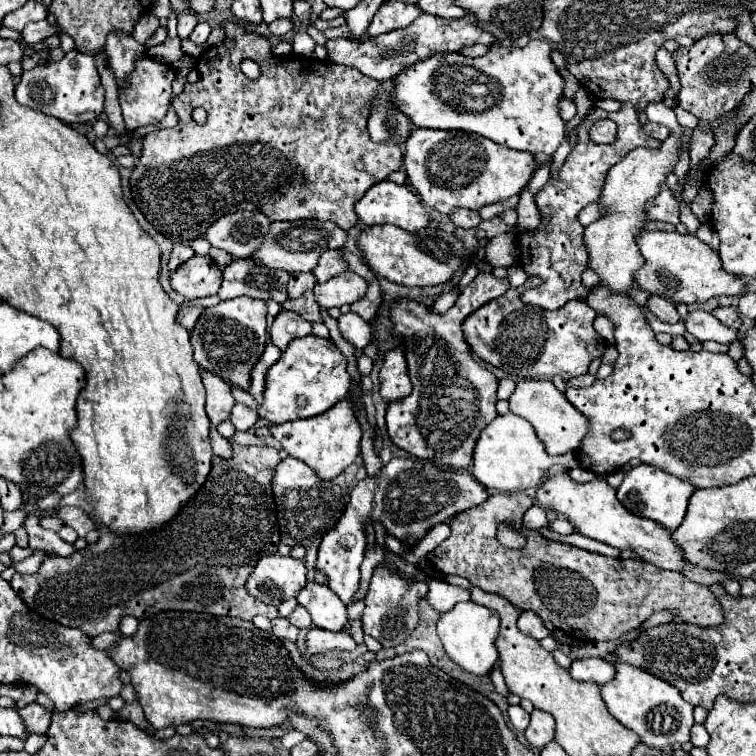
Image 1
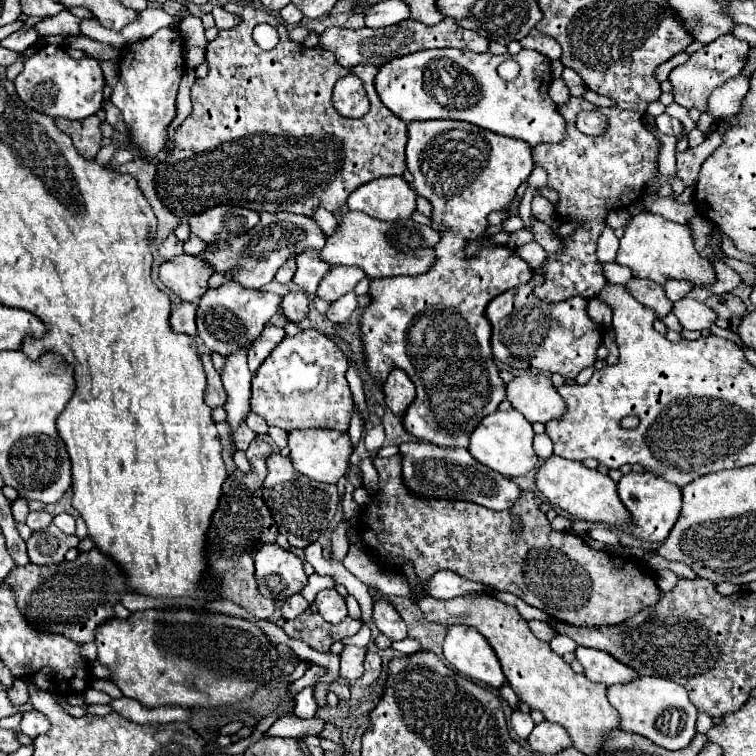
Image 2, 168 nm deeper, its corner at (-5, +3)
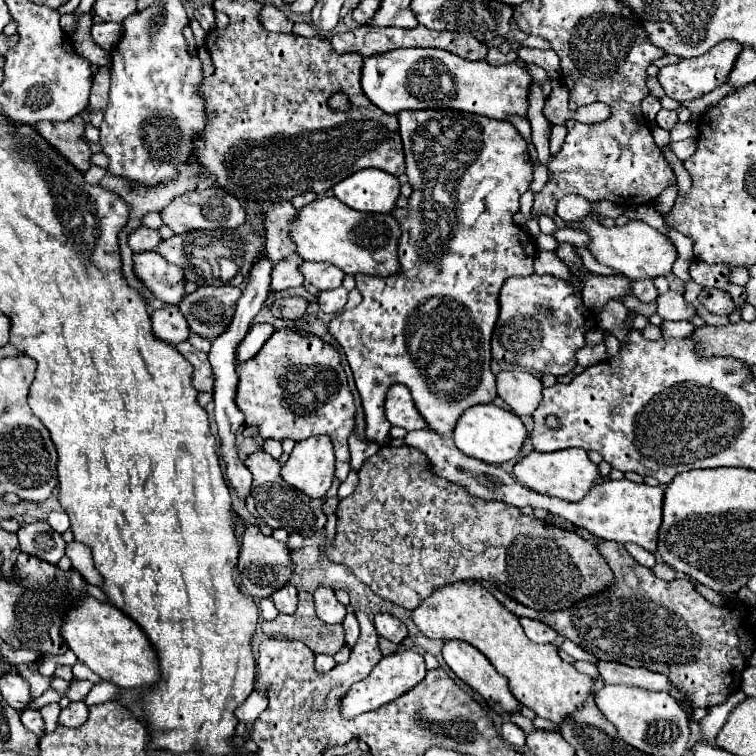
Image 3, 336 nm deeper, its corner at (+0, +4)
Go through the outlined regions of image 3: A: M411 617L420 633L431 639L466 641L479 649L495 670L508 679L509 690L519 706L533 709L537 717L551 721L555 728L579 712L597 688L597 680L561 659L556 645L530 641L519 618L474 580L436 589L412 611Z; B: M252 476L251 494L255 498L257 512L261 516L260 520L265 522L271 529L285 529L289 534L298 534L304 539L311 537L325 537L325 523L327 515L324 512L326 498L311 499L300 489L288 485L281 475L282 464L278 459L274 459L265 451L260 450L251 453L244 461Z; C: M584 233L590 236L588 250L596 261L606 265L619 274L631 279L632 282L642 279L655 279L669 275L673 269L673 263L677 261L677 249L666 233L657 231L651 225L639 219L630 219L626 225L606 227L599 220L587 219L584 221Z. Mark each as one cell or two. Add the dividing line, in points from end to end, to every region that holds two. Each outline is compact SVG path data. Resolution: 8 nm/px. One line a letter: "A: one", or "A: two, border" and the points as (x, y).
A: one
B: one
C: one

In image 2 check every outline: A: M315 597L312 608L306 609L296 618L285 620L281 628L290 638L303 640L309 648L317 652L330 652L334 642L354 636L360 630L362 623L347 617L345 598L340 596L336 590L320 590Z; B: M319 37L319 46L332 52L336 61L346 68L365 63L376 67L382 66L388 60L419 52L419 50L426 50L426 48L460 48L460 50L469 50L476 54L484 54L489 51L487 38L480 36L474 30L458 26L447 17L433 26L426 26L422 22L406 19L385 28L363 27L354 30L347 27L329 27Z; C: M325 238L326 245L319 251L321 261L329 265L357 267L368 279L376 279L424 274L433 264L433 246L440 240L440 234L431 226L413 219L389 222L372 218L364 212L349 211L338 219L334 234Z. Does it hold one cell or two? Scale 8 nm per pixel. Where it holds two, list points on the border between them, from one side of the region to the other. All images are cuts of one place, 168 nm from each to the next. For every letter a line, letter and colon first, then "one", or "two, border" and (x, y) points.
A: two, border (312, 608), (330, 623), (338, 623), (346, 617)
B: one
C: one

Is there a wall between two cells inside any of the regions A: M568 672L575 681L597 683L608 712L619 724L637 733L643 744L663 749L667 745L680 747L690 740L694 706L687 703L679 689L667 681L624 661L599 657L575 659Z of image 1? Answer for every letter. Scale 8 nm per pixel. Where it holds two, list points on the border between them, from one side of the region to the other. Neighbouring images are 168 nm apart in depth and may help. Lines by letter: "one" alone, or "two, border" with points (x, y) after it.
A: two, border (613, 659), (614, 675), (600, 686)

